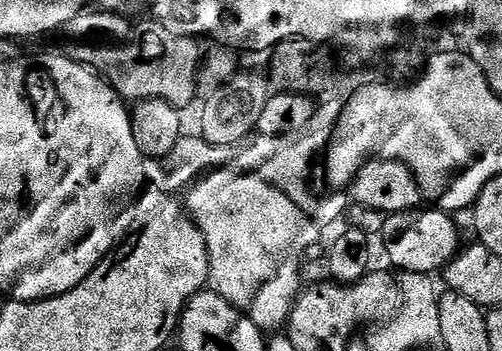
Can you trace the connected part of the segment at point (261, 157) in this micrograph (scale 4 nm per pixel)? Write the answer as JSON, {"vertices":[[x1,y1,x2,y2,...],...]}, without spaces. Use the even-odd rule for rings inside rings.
{"vertices":[[321,101,314,112,314,120,310,120,306,128,302,128,296,134,285,134,283,138,260,136,256,138,258,140,253,146,248,144,240,150,245,149,240,154,239,169,257,175,274,188,286,192,286,196,290,196,290,200,294,200,294,204,298,204,298,208,306,212,308,219,317,228,332,226,339,218,341,221,350,209,350,198,347,193,328,192,325,198,319,198,318,195,312,194,311,188,308,187,312,182,312,165,315,164,316,157,318,162,321,155,327,151,328,144,336,131,336,125,340,122,340,113,343,112,344,105,343,101]]}

